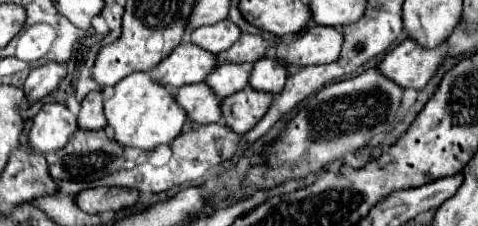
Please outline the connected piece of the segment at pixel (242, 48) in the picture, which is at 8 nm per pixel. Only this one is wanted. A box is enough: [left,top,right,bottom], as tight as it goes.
[217,33,267,63]

